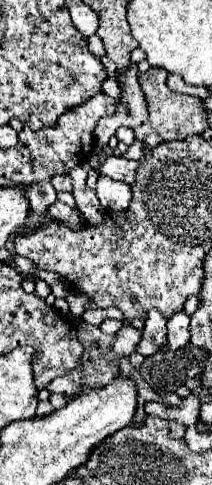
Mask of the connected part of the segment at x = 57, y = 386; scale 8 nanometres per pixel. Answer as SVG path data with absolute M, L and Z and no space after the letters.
M81 322L77 326L77 338L81 338L81 344L85 346L85 354L81 356L81 366L77 366L77 370L71 370L67 376L61 376L61 378L55 378L51 384L49 384L49 390L51 392L57 392L57 394L63 394L65 398L75 398L83 388L101 388L101 386L107 386L115 376L117 376L117 370L119 370L119 360L123 356L131 356L131 352L135 350L137 342L141 340L141 332L135 330L133 326L125 326L121 328L117 334L113 336L107 336L103 334L97 326L91 326L91 324L85 324Z

